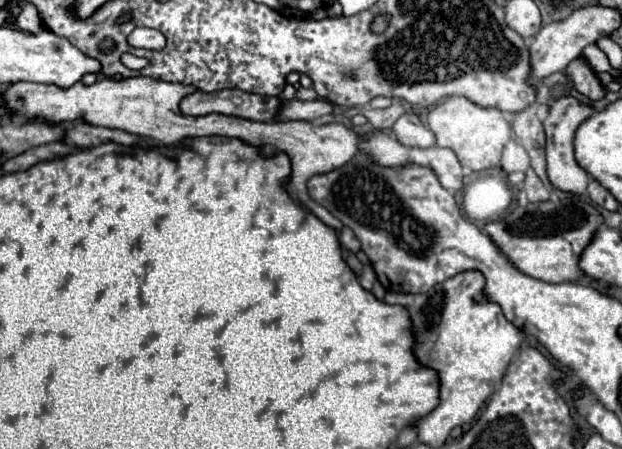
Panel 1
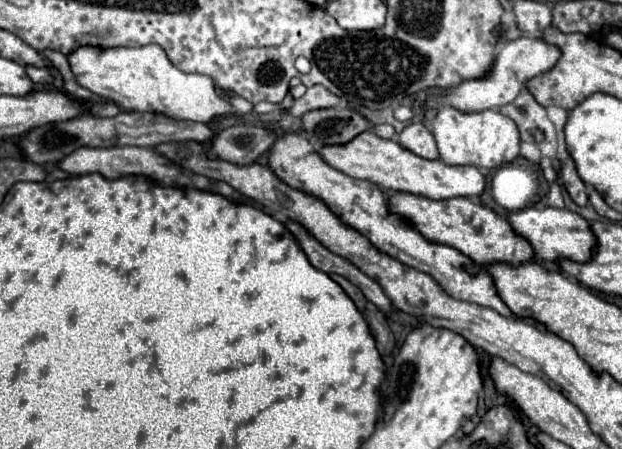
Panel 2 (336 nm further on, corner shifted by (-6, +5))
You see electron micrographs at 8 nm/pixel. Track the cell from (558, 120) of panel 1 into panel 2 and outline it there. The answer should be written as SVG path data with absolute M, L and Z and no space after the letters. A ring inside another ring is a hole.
M567 157L567 159L563 161L563 167L561 167L561 181L563 181L567 193L571 195L571 199L573 199L579 207L583 207L583 205L589 203L587 191L585 191L585 183L581 181L581 177L579 177L579 173L577 173L575 163L573 163L571 157Z

